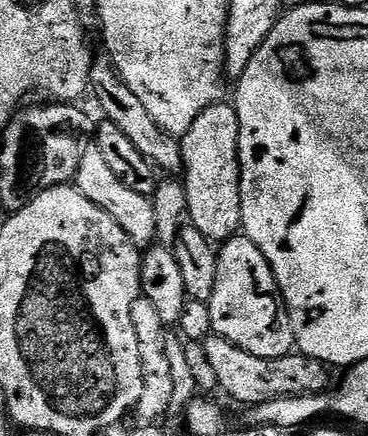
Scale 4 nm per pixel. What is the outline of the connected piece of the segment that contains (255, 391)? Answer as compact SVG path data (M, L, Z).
M214 334L204 341L204 346L207 360L215 373L218 389L223 390L235 401L252 408L258 408L265 402L278 400L281 397L319 395L331 384L328 367L300 352L292 352L277 359L261 359Z

